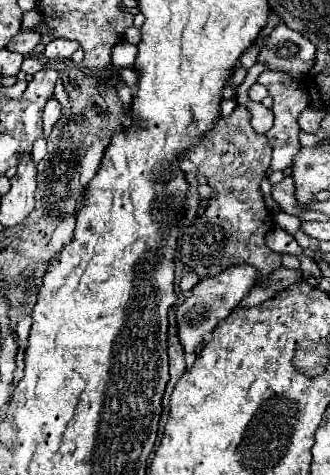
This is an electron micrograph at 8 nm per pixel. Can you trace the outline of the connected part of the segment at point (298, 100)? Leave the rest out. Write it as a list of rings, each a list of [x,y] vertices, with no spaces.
[[[264,71],[260,77],[258,77],[258,83],[266,85],[266,89],[270,91],[270,97],[274,99],[274,125],[272,129],[266,133],[270,145],[272,145],[272,171],[284,171],[288,167],[292,167],[292,161],[294,161],[294,155],[296,151],[300,151],[300,143],[298,143],[298,133],[300,133],[300,127],[298,127],[298,115],[308,107],[308,91],[306,87],[296,81],[296,87],[294,87],[294,81],[290,79],[290,75],[282,75],[280,71]]]

